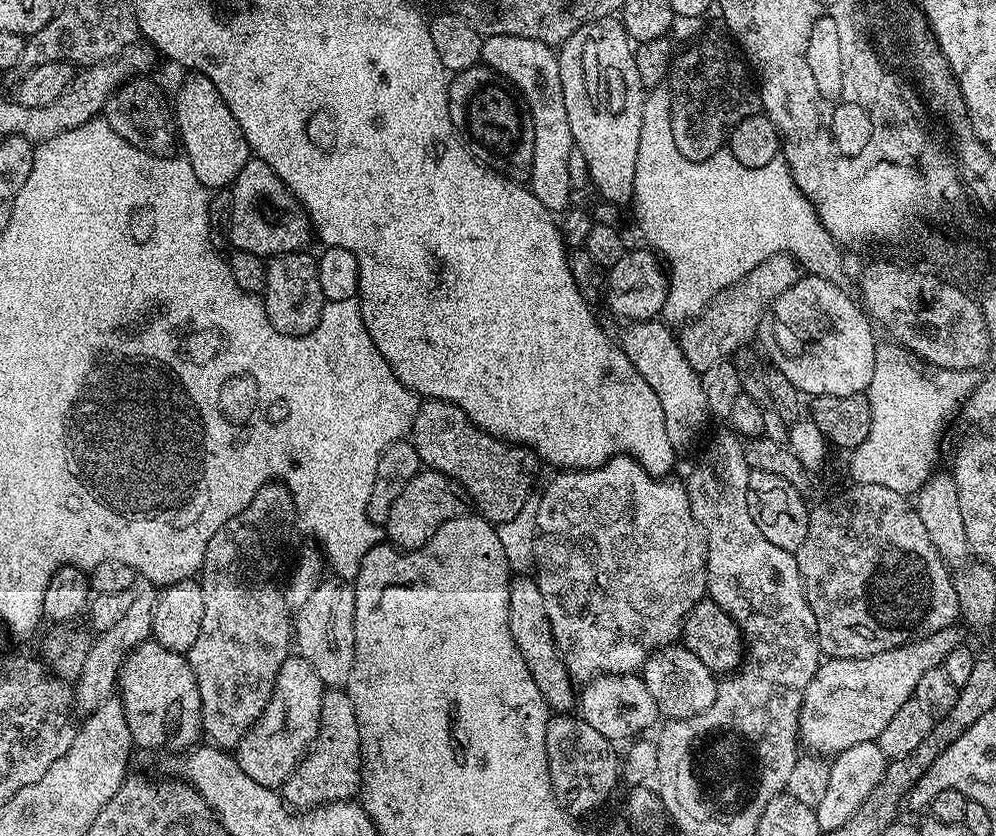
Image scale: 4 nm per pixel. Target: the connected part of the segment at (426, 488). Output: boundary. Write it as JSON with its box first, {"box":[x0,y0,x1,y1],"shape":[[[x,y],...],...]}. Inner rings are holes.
{"box":[386,470,469,550],"shape":[[[421,470],[414,478],[410,478],[410,482],[406,482],[402,494],[398,494],[394,506],[390,506],[386,536],[401,550],[420,548],[430,542],[430,538],[434,538],[434,530],[438,530],[438,526],[459,516],[469,515],[469,512],[468,495],[457,480],[441,472]]]}

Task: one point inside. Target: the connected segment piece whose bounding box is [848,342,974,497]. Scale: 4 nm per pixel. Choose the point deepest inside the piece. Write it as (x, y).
(911, 401)

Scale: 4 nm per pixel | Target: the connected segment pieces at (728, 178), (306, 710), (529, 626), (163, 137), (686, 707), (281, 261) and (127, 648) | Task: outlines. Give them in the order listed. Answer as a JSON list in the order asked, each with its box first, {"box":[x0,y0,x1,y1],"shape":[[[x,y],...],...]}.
[{"box":[631,86,848,326],"shape":[[[661,86],[653,88],[645,95],[644,105],[642,106],[642,134],[638,138],[638,166],[634,166],[634,190],[632,191],[631,203],[636,204],[636,216],[640,219],[640,228],[644,231],[647,247],[662,257],[663,263],[666,265],[668,273],[668,297],[664,303],[662,313],[663,319],[672,326],[683,326],[690,320],[695,320],[708,309],[712,299],[719,292],[723,292],[732,284],[736,284],[746,274],[750,274],[750,270],[754,270],[754,266],[762,266],[762,262],[766,262],[766,258],[777,256],[779,252],[787,252],[788,255],[796,257],[797,261],[803,262],[802,268],[805,273],[821,276],[830,282],[844,286],[847,285],[848,272],[844,269],[844,260],[840,257],[842,252],[841,245],[832,239],[832,235],[824,229],[822,222],[818,218],[818,214],[814,210],[814,206],[805,196],[798,190],[798,186],[794,182],[794,178],[790,174],[788,164],[782,158],[770,162],[761,168],[747,168],[742,166],[742,162],[738,162],[738,158],[734,158],[731,152],[721,150],[702,162],[690,162],[686,158],[682,158],[676,146],[674,146],[673,131],[671,130],[671,104],[672,93],[667,87]]]},{"box":[234,654,325,789],"shape":[[[299,654],[289,655],[288,659],[282,662],[266,710],[252,723],[252,729],[242,737],[234,752],[242,770],[246,770],[246,774],[250,774],[250,778],[254,782],[267,788],[279,789],[284,780],[290,778],[290,774],[296,769],[298,762],[304,757],[318,734],[322,698],[325,691],[325,685],[320,683],[318,674],[314,674],[314,668],[310,666],[310,662],[303,660]]]},{"box":[510,574,578,714],"shape":[[[516,574],[512,578],[512,605],[510,606],[510,634],[542,694],[549,709],[556,714],[568,714],[573,711],[578,700],[574,681],[568,675],[568,667],[552,641],[550,618],[546,618],[546,602],[542,602],[542,590],[538,590],[535,579],[528,574]]]},{"box":[102,78,178,154],"shape":[[[129,78],[116,93],[104,103],[102,119],[126,142],[136,148],[142,148],[153,154],[168,154],[173,151],[172,143],[178,140],[173,113],[170,111],[170,100],[155,84],[152,78]]]},{"box":[642,642,717,720],"shape":[[[680,642],[650,653],[642,679],[646,690],[650,690],[650,698],[654,698],[657,713],[668,720],[694,718],[710,707],[716,697],[717,677]]]},{"box":[262,251,325,336],"shape":[[[307,251],[283,252],[280,256],[271,257],[267,261],[265,270],[265,286],[262,291],[266,318],[274,330],[278,330],[287,336],[305,336],[307,332],[315,328],[325,306],[325,298],[322,294],[322,286],[318,286],[318,270],[316,260],[307,256]]]},{"box":[74,592,154,714],"shape":[[[144,592],[133,595],[130,610],[119,620],[113,628],[99,633],[93,639],[90,652],[83,663],[80,677],[74,683],[74,704],[81,713],[87,714],[95,710],[102,701],[113,695],[118,684],[120,667],[128,653],[134,651],[144,640],[152,634],[152,606],[154,603],[153,593]]]}]

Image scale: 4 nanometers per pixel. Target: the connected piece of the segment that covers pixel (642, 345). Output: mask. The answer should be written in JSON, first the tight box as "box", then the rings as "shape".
{"box":[618,319,710,454],"shape":[[[663,319],[638,320],[625,328],[628,329],[618,336],[620,348],[626,358],[634,362],[634,370],[638,370],[638,374],[650,382],[654,394],[658,394],[658,402],[666,418],[666,435],[670,438],[670,446],[677,454],[684,454],[710,421],[706,394],[702,394],[700,373],[692,369],[690,362],[686,362],[686,354],[682,354],[677,333]]]}

